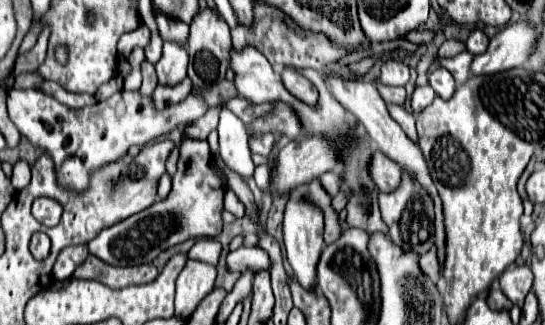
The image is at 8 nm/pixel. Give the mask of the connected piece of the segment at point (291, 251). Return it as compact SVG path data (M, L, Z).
M292 194L284 212L284 246L286 246L286 258L292 266L294 278L302 288L308 288L310 292L316 292L316 264L320 260L324 240L322 240L324 220L320 208L306 202L302 194Z

